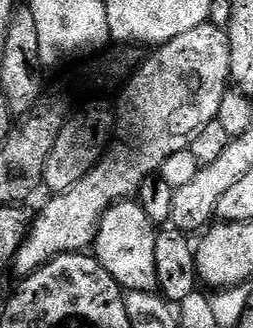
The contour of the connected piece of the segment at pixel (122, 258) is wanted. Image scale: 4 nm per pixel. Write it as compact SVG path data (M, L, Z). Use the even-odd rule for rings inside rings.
M122 201L105 210L101 224L97 226L97 237L92 250L95 257L115 277L115 281L125 291L157 291L155 273L155 241L157 231L154 223L143 213L140 203Z

